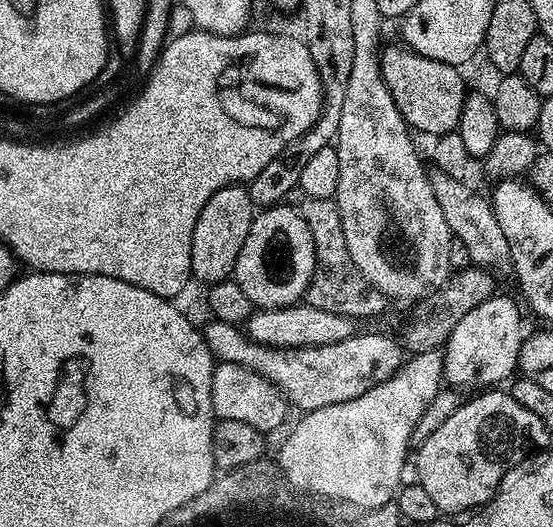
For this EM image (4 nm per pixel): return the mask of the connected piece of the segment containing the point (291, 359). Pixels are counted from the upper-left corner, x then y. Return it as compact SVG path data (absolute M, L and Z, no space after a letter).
M209 321L208 327L203 327L202 333L206 344L210 348L213 359L221 362L233 362L242 364L242 368L250 368L258 372L266 380L270 380L287 397L293 407L300 412L326 408L330 404L342 404L346 400L354 400L362 396L370 388L382 384L394 372L398 372L406 361L406 351L399 341L387 338L384 334L357 333L355 338L347 338L338 344L326 344L325 346L303 346L302 348L274 348L263 346L252 341L240 326L231 326L225 322Z

